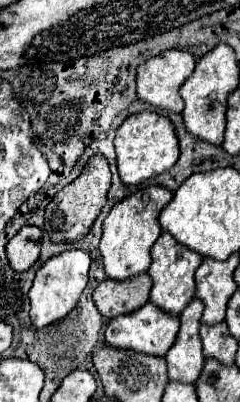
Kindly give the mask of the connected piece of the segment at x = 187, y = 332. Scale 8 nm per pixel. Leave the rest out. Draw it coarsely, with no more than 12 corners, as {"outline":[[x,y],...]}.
{"outline":[[203,302],[181,312],[181,330],[167,350],[169,380],[193,384],[201,352]]}

